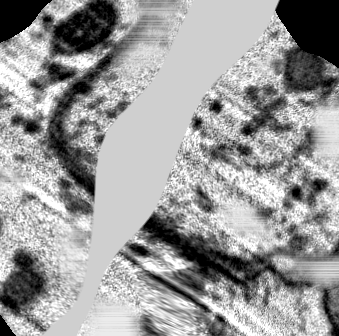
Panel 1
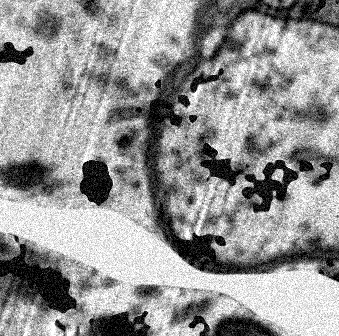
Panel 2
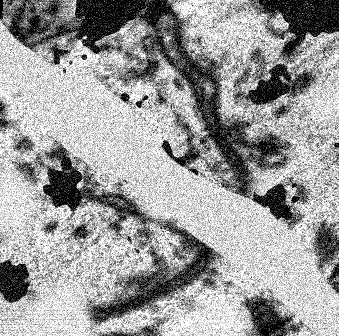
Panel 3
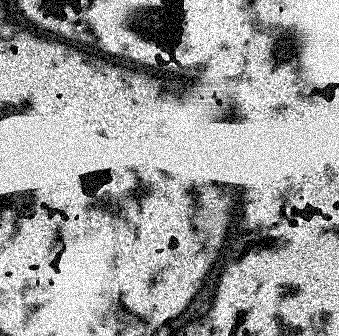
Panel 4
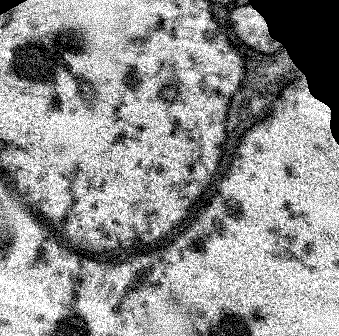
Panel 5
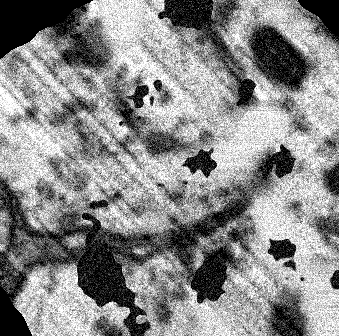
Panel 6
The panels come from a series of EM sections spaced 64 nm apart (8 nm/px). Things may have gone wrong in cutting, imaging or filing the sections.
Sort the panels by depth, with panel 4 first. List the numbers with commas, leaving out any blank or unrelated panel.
4, 3, 6, 1, 2, 5

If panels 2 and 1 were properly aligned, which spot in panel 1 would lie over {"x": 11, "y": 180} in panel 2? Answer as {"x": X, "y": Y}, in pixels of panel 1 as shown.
{"x": 10, "y": 294}

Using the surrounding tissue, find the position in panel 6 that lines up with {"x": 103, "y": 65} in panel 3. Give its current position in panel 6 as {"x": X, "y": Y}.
{"x": 55, "y": 174}

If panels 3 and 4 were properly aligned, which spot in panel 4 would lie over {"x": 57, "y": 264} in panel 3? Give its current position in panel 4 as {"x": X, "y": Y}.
{"x": 84, "y": 99}

